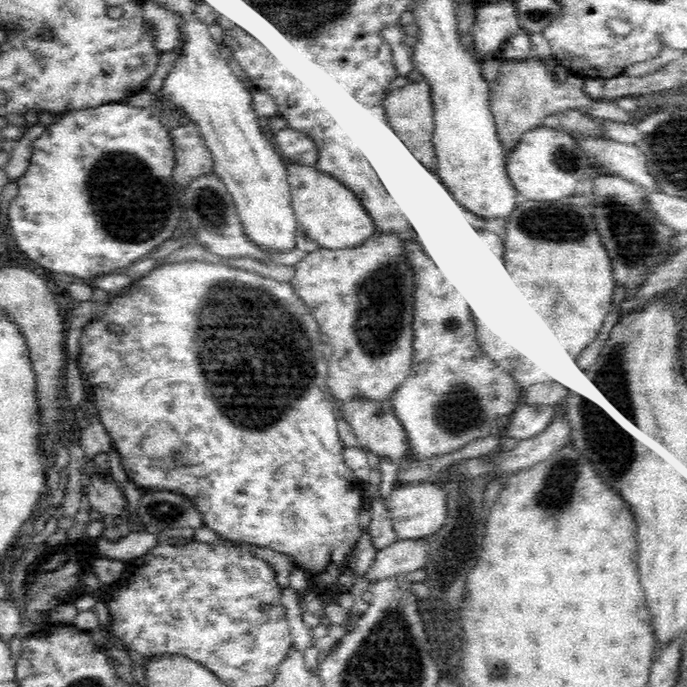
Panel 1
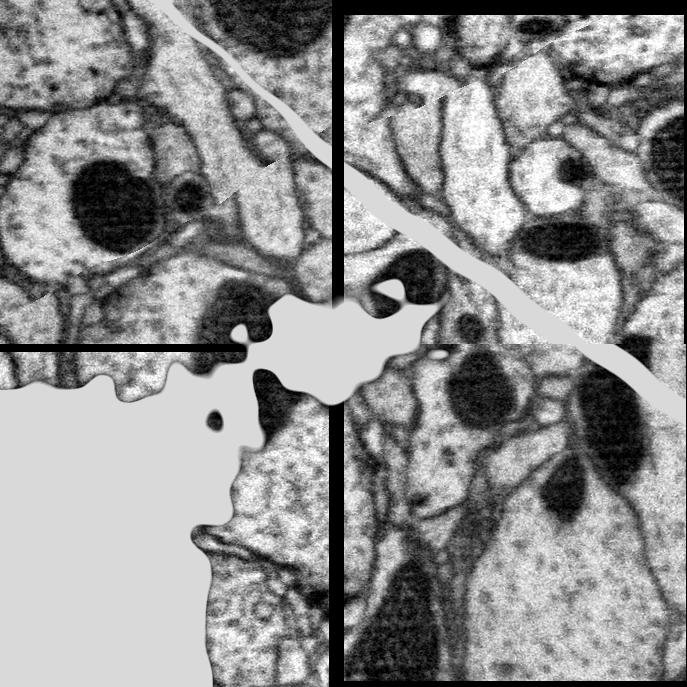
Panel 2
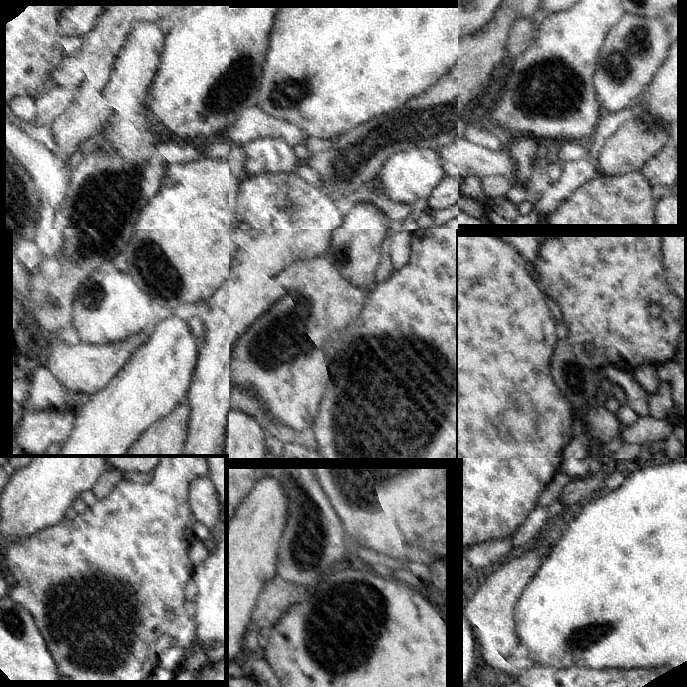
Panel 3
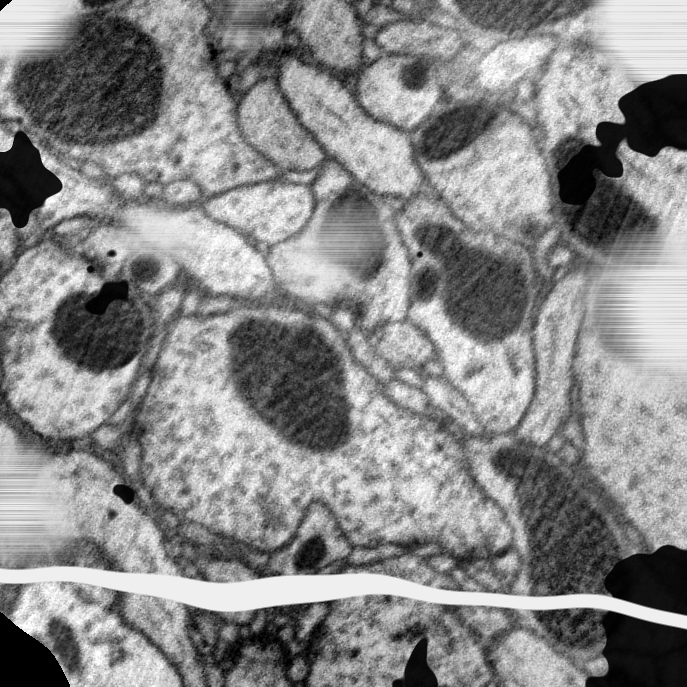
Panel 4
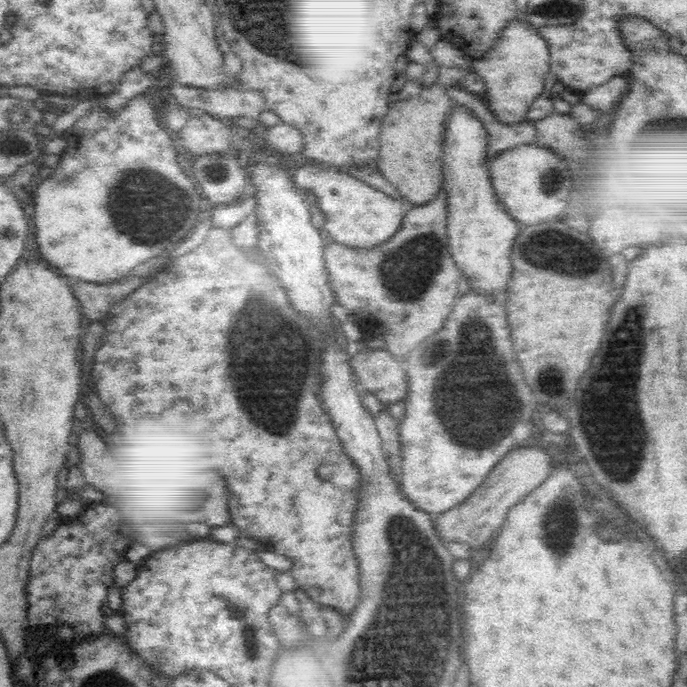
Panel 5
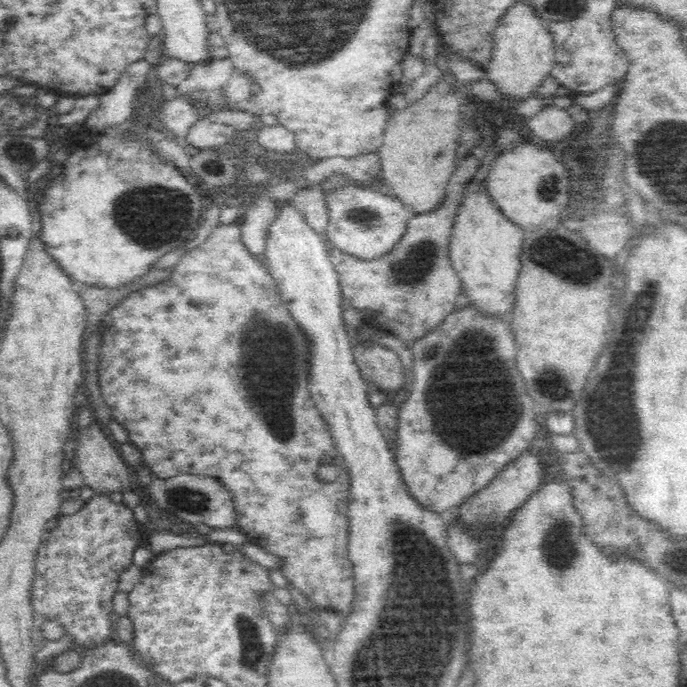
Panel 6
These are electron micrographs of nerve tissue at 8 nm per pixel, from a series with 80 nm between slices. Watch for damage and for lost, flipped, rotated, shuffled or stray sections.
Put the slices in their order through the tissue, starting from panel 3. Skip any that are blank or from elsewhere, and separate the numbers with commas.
3, 1, 2, 4, 5, 6

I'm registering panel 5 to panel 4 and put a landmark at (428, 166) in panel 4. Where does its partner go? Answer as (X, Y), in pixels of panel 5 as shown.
(510, 259)

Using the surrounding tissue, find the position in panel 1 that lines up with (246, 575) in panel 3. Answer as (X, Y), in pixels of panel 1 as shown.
(229, 147)

